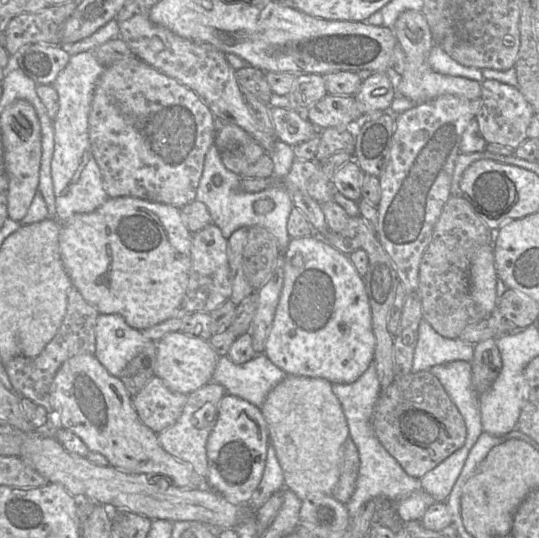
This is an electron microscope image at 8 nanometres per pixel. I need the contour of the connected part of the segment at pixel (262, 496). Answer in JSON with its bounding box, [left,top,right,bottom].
[249,441,285,511]

